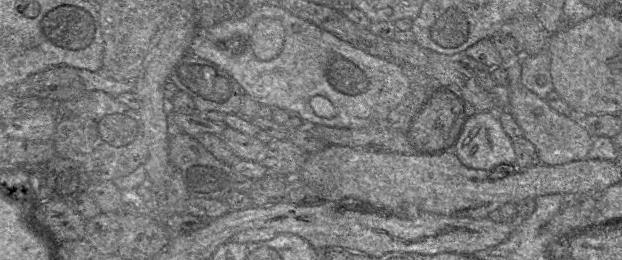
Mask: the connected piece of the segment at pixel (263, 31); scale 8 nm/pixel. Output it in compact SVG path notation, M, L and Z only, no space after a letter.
M261 18L249 37L249 44L259 60L269 61L281 53L284 40L285 30L281 21L275 18Z

